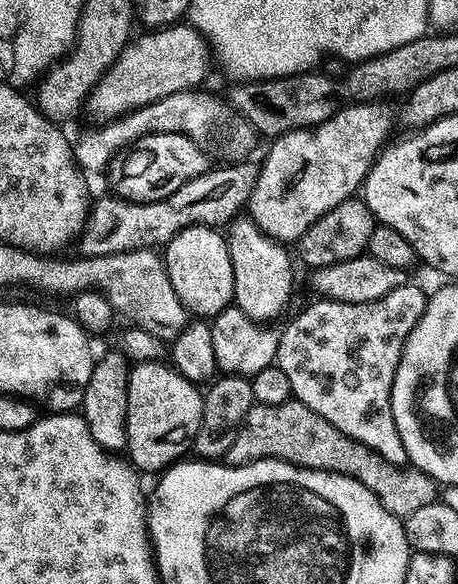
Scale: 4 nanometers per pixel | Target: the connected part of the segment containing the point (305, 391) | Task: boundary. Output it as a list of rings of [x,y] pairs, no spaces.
[[[411,284],[394,288],[394,292],[386,292],[384,298],[366,304],[312,300],[301,314],[296,314],[289,320],[285,330],[279,331],[280,343],[275,365],[280,366],[282,372],[286,372],[290,379],[293,399],[318,412],[322,420],[330,420],[330,424],[334,424],[338,432],[346,432],[346,436],[366,444],[371,450],[396,465],[407,463],[408,457],[406,448],[402,448],[402,436],[398,436],[398,428],[394,424],[394,372],[398,372],[406,336],[410,336],[414,324],[418,324],[428,300],[426,290],[424,294],[422,287]]]

